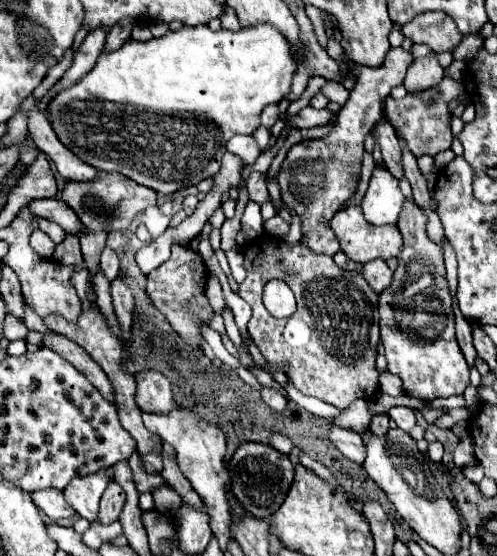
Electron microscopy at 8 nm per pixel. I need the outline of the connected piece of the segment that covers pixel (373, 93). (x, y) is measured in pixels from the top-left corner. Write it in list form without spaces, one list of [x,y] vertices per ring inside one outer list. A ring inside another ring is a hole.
[[[390,49],[380,67],[356,67],[356,85],[350,91],[346,105],[338,113],[338,125],[324,139],[310,139],[296,143],[278,173],[278,183],[282,191],[282,201],[292,207],[302,217],[302,240],[305,245],[318,254],[331,257],[340,249],[338,238],[329,221],[332,215],[342,207],[344,201],[358,187],[358,175],[364,153],[364,137],[372,131],[372,125],[382,117],[384,99],[390,95],[390,89],[404,81],[406,69],[412,63],[412,55],[404,49]]]

